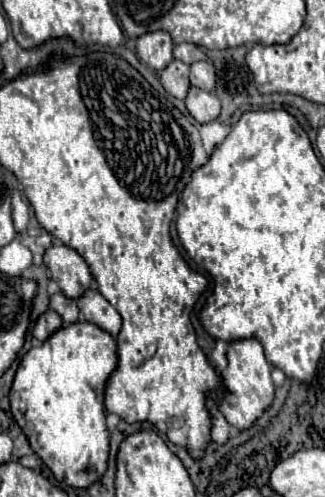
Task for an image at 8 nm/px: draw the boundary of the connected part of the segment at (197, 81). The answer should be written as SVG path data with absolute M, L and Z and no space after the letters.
M194 62L190 66L190 82L192 86L214 92L216 90L216 68L210 62Z

